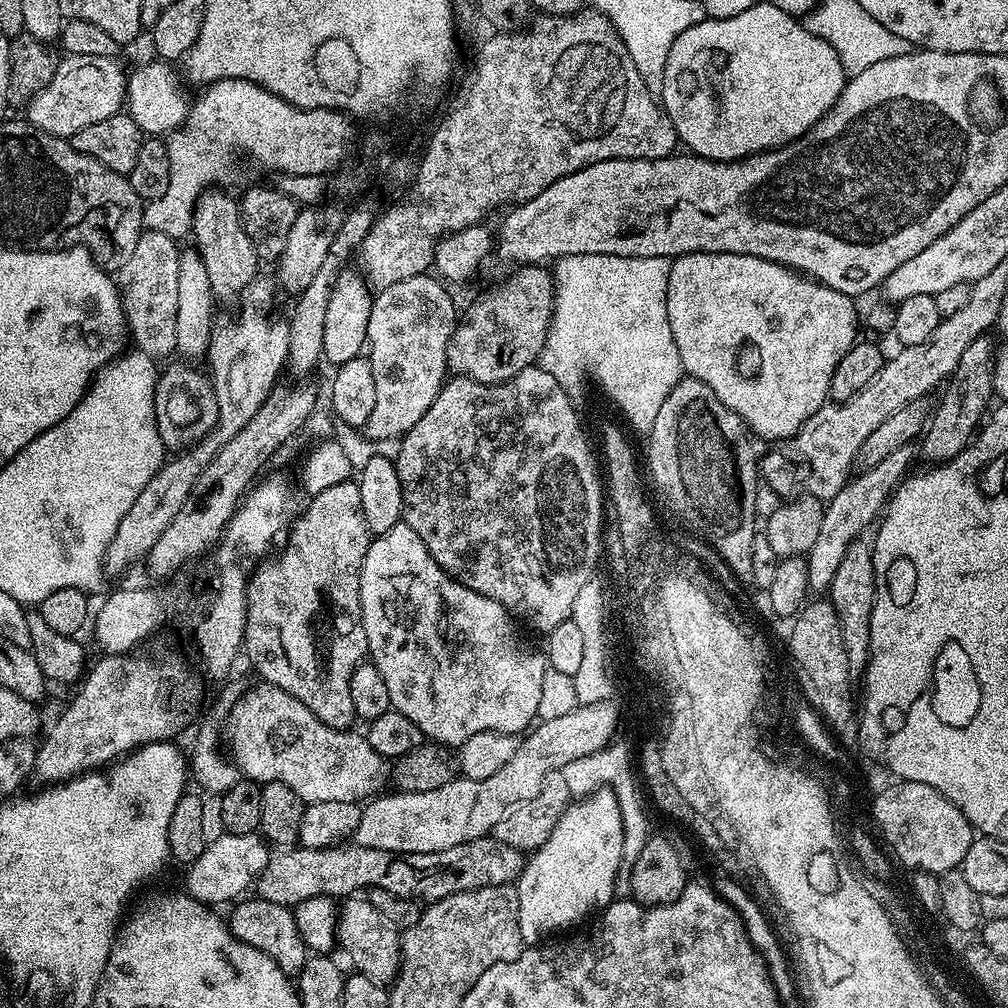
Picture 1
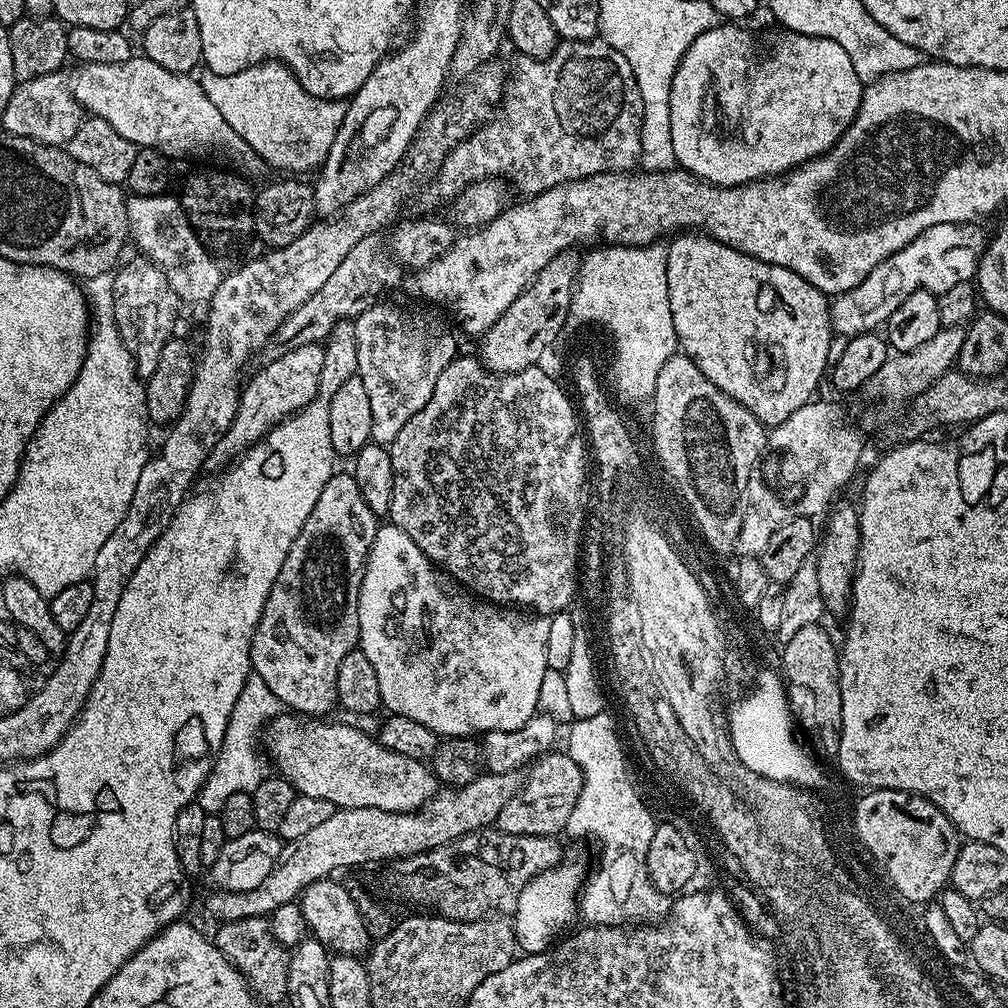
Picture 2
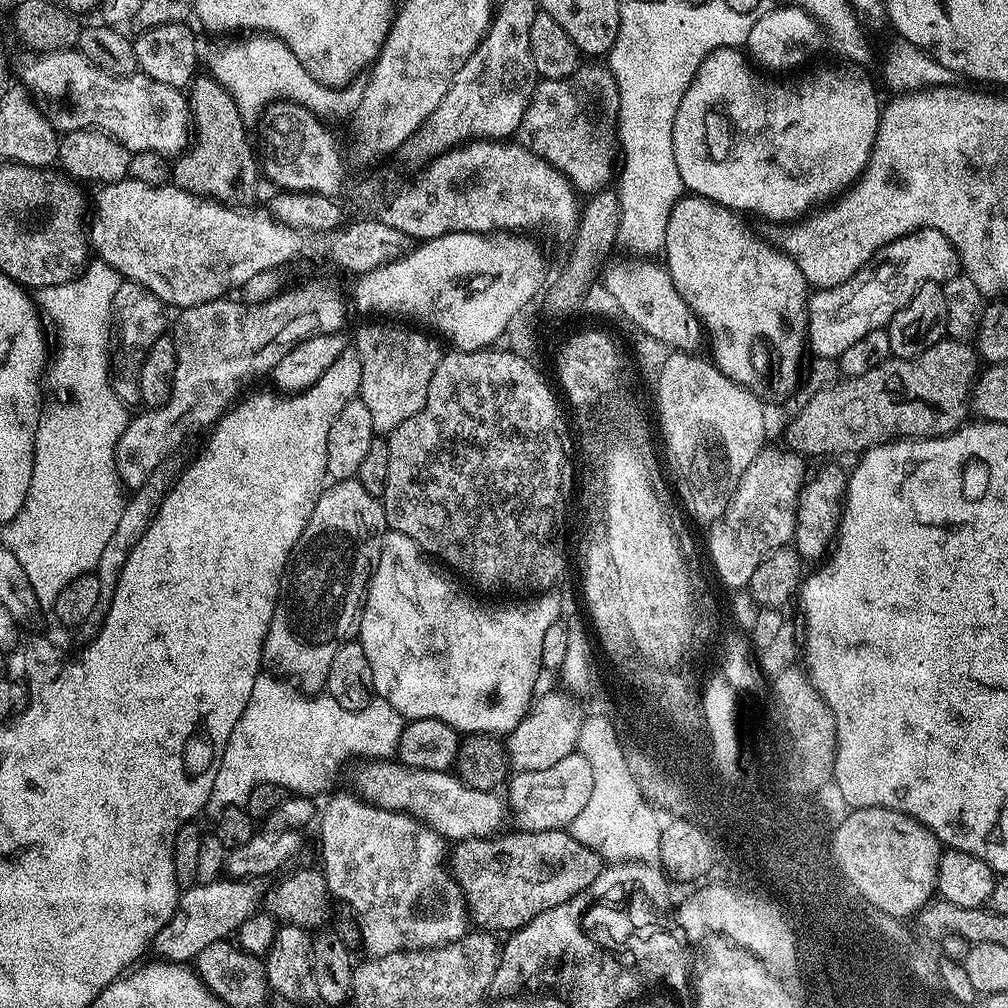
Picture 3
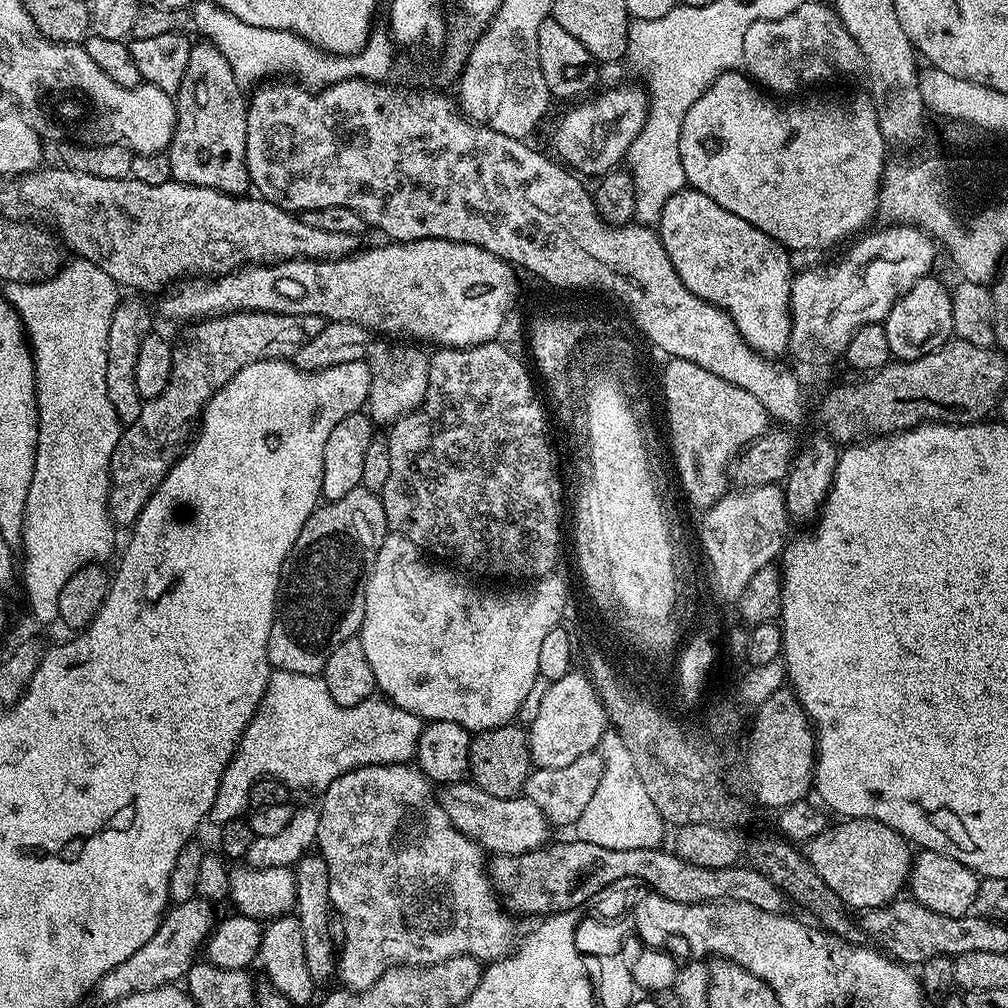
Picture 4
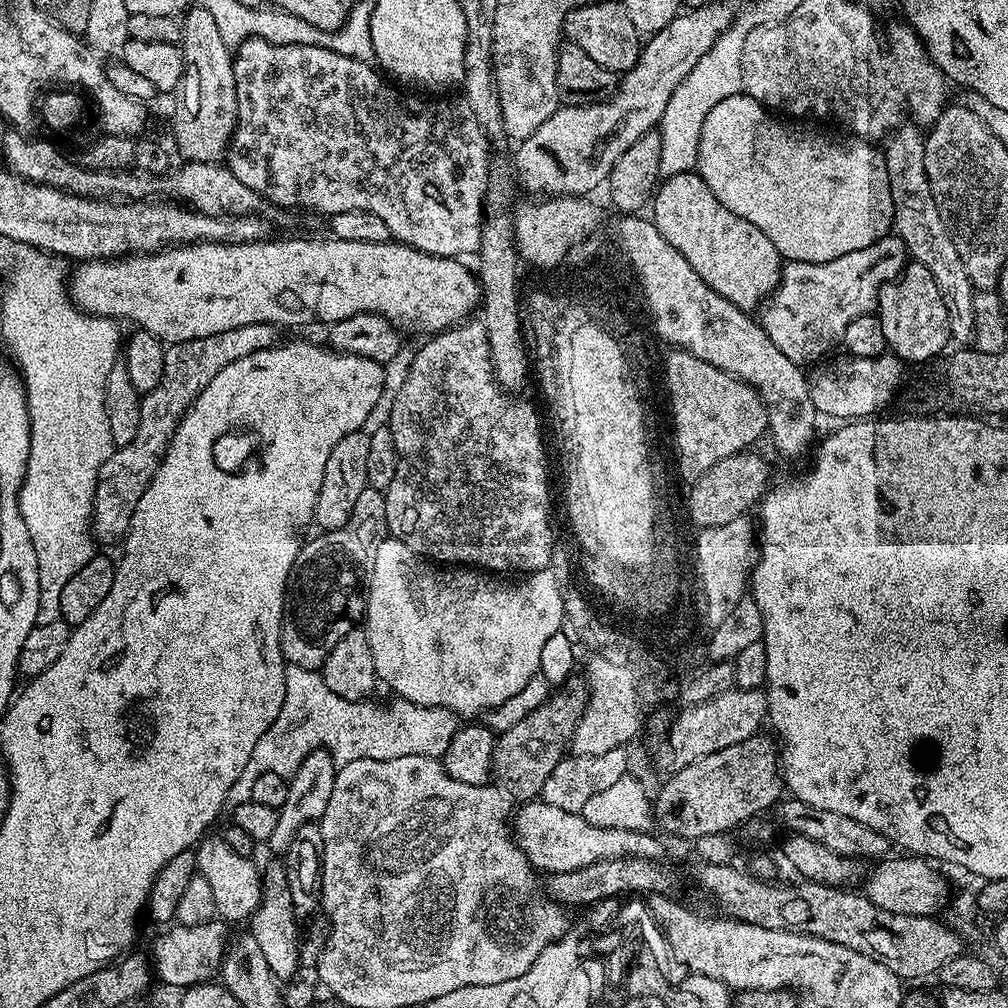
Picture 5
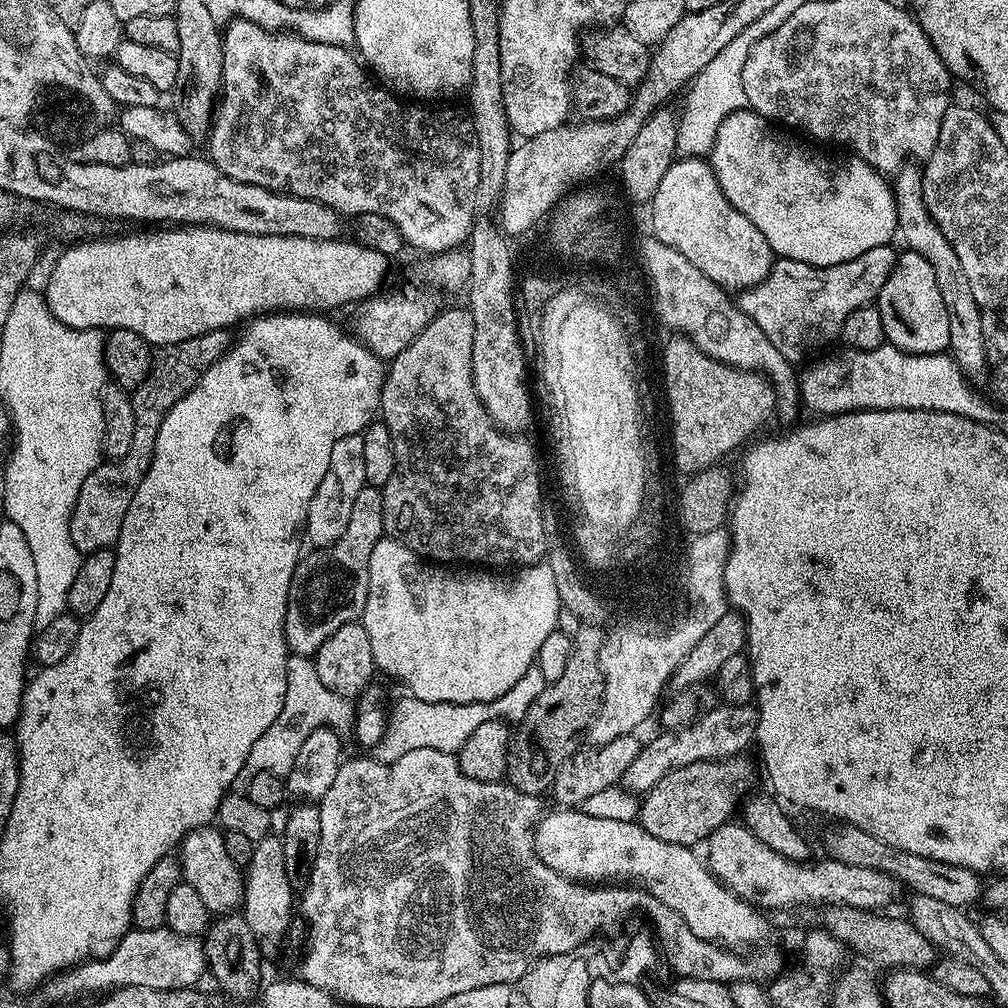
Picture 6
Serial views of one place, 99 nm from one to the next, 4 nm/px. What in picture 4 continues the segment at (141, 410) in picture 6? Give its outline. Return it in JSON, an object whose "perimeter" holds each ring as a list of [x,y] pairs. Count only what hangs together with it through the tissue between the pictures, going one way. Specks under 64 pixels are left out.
{"perimeter":[[[226,312],[223,316],[210,316],[189,323],[185,327],[188,329],[181,334],[180,341],[172,344],[172,369],[166,390],[162,390],[158,398],[144,401],[142,414],[138,414],[138,419],[121,431],[118,446],[114,446],[108,485],[108,512],[113,521],[117,525],[125,526],[136,523],[142,506],[146,506],[154,490],[164,481],[164,475],[180,459],[181,449],[193,435],[194,425],[199,421],[212,395],[222,390],[226,382],[230,382],[230,378],[238,374],[238,370],[254,362],[288,360],[295,357],[296,351],[306,342],[310,342],[310,338],[318,338],[318,330],[322,330],[325,323],[323,316],[283,316],[273,312]]]}

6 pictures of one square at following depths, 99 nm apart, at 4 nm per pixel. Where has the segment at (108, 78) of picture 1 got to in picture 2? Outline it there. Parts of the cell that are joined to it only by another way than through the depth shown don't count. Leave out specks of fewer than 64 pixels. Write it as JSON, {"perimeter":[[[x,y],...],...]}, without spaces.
{"perimeter":[[[63,71],[46,74],[42,78],[17,83],[6,110],[2,113],[3,131],[9,136],[21,136],[37,140],[39,144],[67,146],[74,138],[82,119],[82,109],[74,98],[69,77]]]}

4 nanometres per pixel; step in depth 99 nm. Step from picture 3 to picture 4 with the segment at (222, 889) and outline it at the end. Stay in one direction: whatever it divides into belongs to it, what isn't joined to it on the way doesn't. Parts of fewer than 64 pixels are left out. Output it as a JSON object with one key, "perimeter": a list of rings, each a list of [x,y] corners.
{"perimeter":[[[203,898],[187,900],[181,904],[172,904],[164,913],[158,930],[154,930],[154,938],[141,946],[136,953],[130,954],[126,962],[118,962],[114,970],[107,972],[96,984],[94,996],[106,1006],[115,1000],[126,998],[130,994],[138,994],[146,990],[171,985],[187,973],[193,963],[196,951],[205,947],[208,935],[218,923],[218,915],[211,903]]]}

